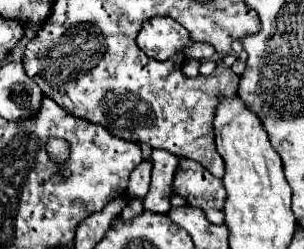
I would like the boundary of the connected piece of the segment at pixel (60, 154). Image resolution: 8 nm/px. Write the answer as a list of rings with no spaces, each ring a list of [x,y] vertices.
[[[49,140],[47,148],[49,148],[49,154],[53,156],[53,160],[57,160],[57,162],[63,162],[67,158],[67,154],[69,154],[67,144],[63,140]]]

